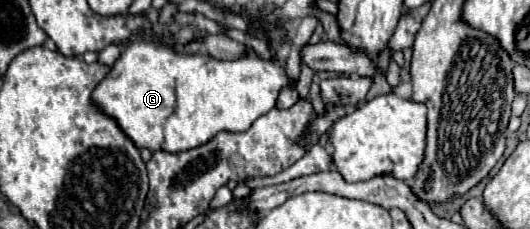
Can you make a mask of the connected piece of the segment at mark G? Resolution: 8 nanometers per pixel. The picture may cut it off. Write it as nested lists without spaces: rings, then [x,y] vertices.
[[[255,16],[247,18],[249,34],[263,36],[269,40],[269,50],[273,52],[271,60],[263,60],[255,52],[245,52],[237,60],[217,60],[209,54],[183,54],[173,46],[161,44],[161,34],[143,32],[139,38],[129,42],[121,58],[113,64],[107,78],[95,88],[93,100],[99,104],[99,108],[105,114],[117,120],[121,130],[135,142],[137,148],[183,152],[183,150],[203,146],[219,132],[233,132],[233,134],[245,132],[259,116],[275,108],[277,96],[283,88],[295,86],[293,78],[289,78],[285,70],[285,64],[277,56],[277,50],[285,44],[287,28],[277,26],[277,20],[273,22],[273,28],[263,28],[259,20],[261,18],[255,18]]]

